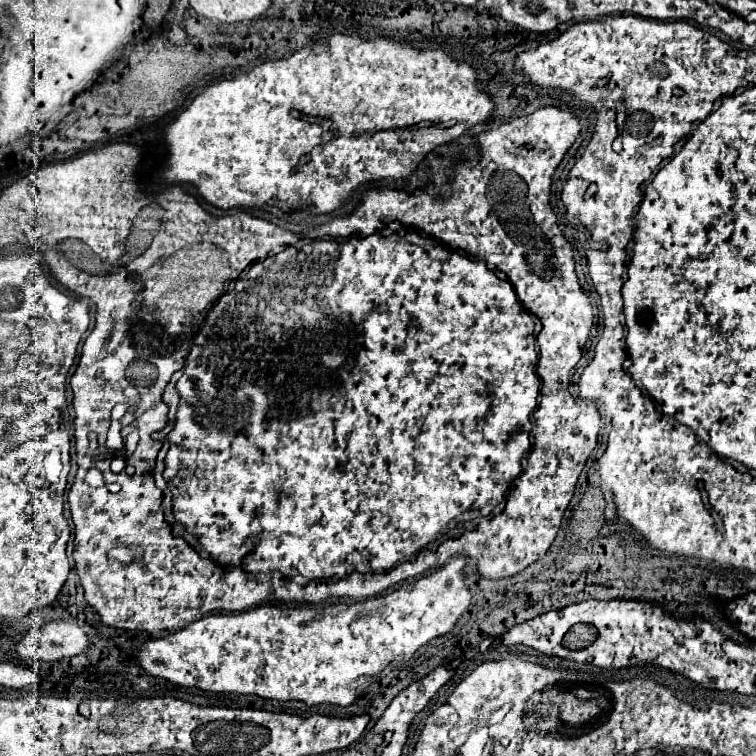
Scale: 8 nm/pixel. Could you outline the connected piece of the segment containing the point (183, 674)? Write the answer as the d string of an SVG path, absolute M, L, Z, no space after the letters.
M455 558L447 566L435 570L431 574L421 576L415 582L407 582L407 584L399 586L399 590L393 590L393 592L387 592L387 594L381 594L381 596L373 596L373 598L367 598L367 600L361 600L361 602L325 606L325 610L311 608L311 606L273 606L273 604L263 604L263 606L251 608L251 610L241 612L241 614L211 614L211 616L205 616L205 618L189 624L187 628L183 628L183 630L179 630L179 632L175 632L171 636L165 636L165 638L159 638L159 640L149 640L147 644L143 644L139 648L135 658L137 658L139 666L143 666L143 670L149 672L151 676L165 678L165 680L169 680L173 684L179 684L179 686L185 686L185 688L201 688L201 690L209 690L209 692L257 694L257 696L271 698L271 700L281 700L281 702L283 700L303 700L309 706L323 704L323 702L339 704L339 706L349 706L349 704L355 702L355 698L363 695L365 688L371 682L379 681L390 670L407 662L417 652L419 646L427 644L429 640L433 640L433 638L437 638L437 636L441 636L445 632L449 632L455 626L457 618L467 610L467 606L471 602L469 588L463 582L463 566L465 564L467 564L465 558Z

